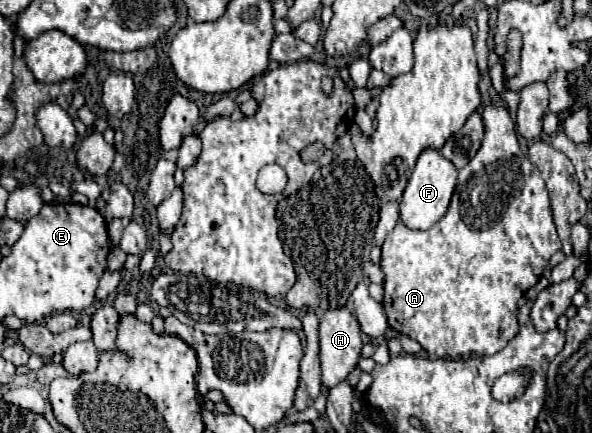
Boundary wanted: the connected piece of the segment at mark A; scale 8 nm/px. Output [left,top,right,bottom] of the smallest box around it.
[379,101,561,359]

